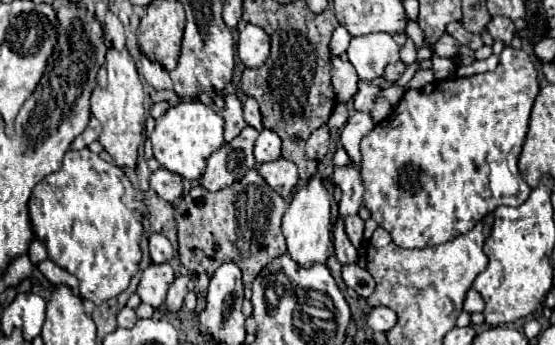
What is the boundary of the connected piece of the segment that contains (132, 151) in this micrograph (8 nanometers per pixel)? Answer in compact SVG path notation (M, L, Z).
M107 42L107 54L105 64L97 72L95 88L91 94L91 114L101 122L101 134L99 142L103 148L113 156L115 164L119 168L135 168L137 164L137 148L143 140L143 118L145 118L145 106L143 106L143 84L139 80L137 68L129 52L117 50Z

